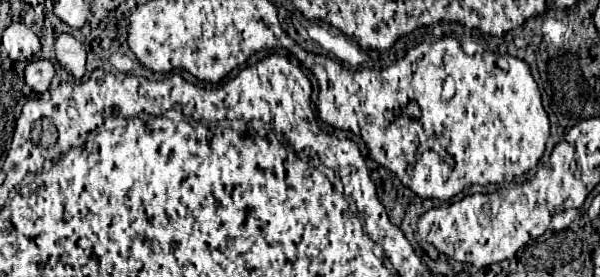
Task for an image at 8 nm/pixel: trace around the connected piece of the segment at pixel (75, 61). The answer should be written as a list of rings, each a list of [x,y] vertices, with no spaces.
[[[61,33],[55,41],[55,53],[59,65],[73,75],[75,79],[81,79],[85,75],[85,47],[69,33]]]

